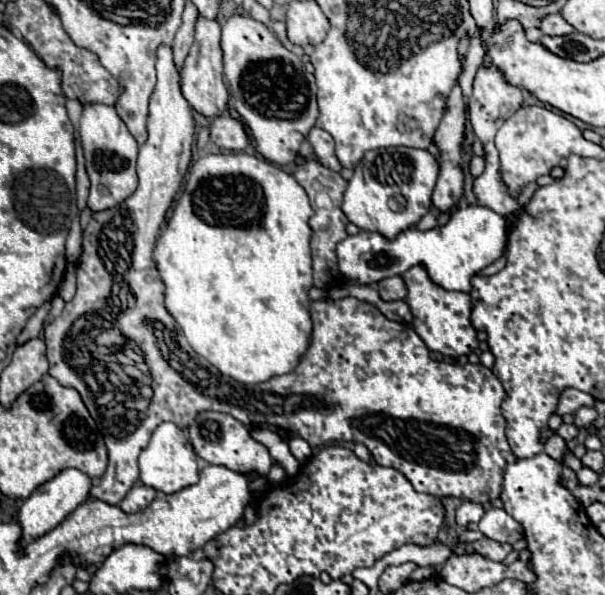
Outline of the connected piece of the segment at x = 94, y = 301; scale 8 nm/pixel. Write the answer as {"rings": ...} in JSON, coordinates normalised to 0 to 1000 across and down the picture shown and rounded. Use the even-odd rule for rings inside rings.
{"rings":[[[266,76],[260,82],[260,146],[250,160],[250,170],[246,170],[246,203],[243,203],[243,220],[246,220],[246,234],[240,244],[230,247],[230,267],[226,267],[226,291],[230,291],[230,314],[226,321],[207,334],[203,341],[197,341],[193,348],[187,351],[177,351],[177,355],[164,355],[164,358],[154,358],[150,361],[150,371],[144,378],[144,385],[137,388],[137,429],[131,435],[131,445],[127,445],[127,492],[121,499],[121,506],[107,509],[107,519],[104,526],[74,546],[74,576],[78,576],[78,603],[81,603],[81,627],[107,650],[121,650],[134,661],[150,701],[164,711],[164,718],[170,718],[170,728],[174,728],[174,748],[177,748],[177,758],[180,758],[180,782],[177,782],[177,792],[174,798],[167,802],[167,808],[160,815],[154,815],[150,822],[150,832],[147,835],[157,835],[157,839],[167,839],[167,842],[177,842],[183,849],[197,849],[203,842],[203,835],[213,829],[213,822],[230,808],[230,785],[226,785],[226,768],[233,761],[233,755],[240,755],[240,748],[246,745],[246,734],[250,728],[260,721],[260,714],[266,714],[269,708],[283,708],[289,711],[296,721],[306,721],[309,714],[316,714],[326,701],[326,694],[332,691],[365,691],[365,694],[375,694],[375,697],[385,697],[392,708],[398,708],[402,714],[415,718],[415,721],[425,721],[425,718],[451,718],[455,728],[468,731],[471,738],[484,738],[484,734],[498,734],[504,738],[514,751],[534,751],[547,741],[570,741],[570,711],[577,711],[580,718],[580,728],[583,728],[583,738],[600,745],[620,768],[620,775],[626,782],[636,782],[636,785],[650,785],[656,792],[663,792],[676,808],[679,815],[693,825],[693,829],[712,829],[719,835],[769,835],[772,842],[782,842],[782,845],[795,845],[795,849],[805,849],[808,842],[821,839],[828,832],[828,822],[831,822],[831,792],[835,792],[835,782],[838,778],[848,778],[855,775],[851,761],[845,758],[841,751],[841,741],[835,734],[835,721],[838,721],[838,711],[835,711],[835,701],[828,694],[828,677],[838,671],[838,661],[828,647],[828,640],[812,627],[812,620],[805,620],[802,613],[782,613],[782,610],[769,610],[769,613],[745,613],[745,610],[732,610],[732,607],[716,607],[709,600],[709,587],[706,580],[693,570],[693,563],[683,556],[679,546],[669,546],[669,543],[656,543],[656,539],[643,539],[620,513],[613,509],[603,509],[603,506],[593,506],[587,499],[574,499],[574,503],[564,503],[564,506],[544,506],[544,503],[531,503],[531,506],[521,506],[514,509],[514,536],[517,536],[517,560],[514,560],[514,576],[511,576],[511,587],[504,590],[504,597],[498,600],[494,613],[488,624],[474,627],[474,630],[464,630],[464,634],[451,634],[438,644],[425,644],[425,647],[405,647],[398,650],[395,640],[385,640],[382,634],[372,634],[369,627],[362,627],[345,607],[339,607],[332,597],[326,597],[316,580],[309,576],[306,563],[299,560],[299,550],[289,543],[289,536],[276,526],[273,513],[269,513],[269,479],[266,472],[260,469],[260,459],[256,459],[256,445],[253,445],[253,415],[256,415],[256,405],[260,405],[260,395],[263,395],[263,385],[266,385],[266,375],[273,371],[273,358],[289,331],[289,324],[296,321],[299,314],[299,301],[312,281],[312,261],[316,261],[316,240],[319,240],[319,224],[322,224],[322,203],[319,203],[319,193],[316,193],[316,180],[312,173],[302,166],[299,160],[299,146],[296,146],[296,123],[286,109],[286,92],[283,92],[283,82]],[[170,439],[190,439],[190,462],[183,455],[177,455],[174,442]],[[160,556],[180,556],[180,576],[174,573],[160,573]]]}

